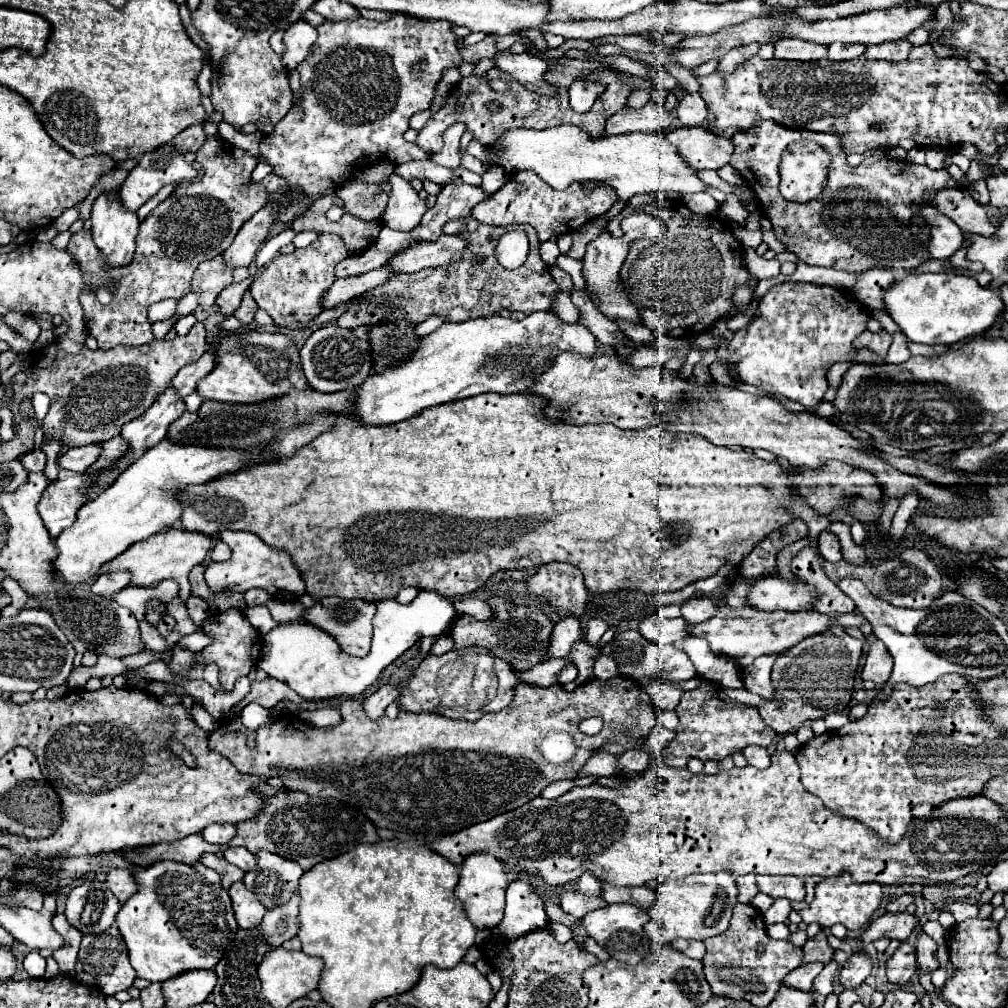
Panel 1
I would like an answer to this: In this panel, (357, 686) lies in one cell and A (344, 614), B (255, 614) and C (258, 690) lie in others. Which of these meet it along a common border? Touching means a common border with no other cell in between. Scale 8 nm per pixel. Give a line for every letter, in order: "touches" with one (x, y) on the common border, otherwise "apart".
A: touches (337, 641)
B: touches (271, 630)
C: touches (288, 686)

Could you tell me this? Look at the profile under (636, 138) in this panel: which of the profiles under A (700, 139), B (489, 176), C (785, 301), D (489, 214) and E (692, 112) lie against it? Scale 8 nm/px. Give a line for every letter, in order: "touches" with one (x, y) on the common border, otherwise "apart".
A: touches (680, 153)
B: touches (500, 168)
C: apart
D: touches (545, 181)
E: apart

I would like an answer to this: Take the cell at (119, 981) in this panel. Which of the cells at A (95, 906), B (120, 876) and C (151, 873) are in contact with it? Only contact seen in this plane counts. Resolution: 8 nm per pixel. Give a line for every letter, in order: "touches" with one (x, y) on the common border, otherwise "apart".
A: touches (99, 932)
B: apart
C: touches (126, 950)

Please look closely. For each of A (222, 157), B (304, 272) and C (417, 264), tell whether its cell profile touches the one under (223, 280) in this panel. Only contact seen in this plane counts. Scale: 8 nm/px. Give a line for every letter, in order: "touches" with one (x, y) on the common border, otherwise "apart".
A: touches (196, 269)
B: apart
C: apart

